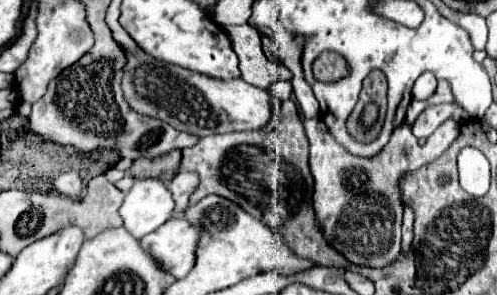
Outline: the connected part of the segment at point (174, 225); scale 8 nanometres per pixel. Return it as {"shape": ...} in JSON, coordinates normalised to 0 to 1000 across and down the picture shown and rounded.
{"shape":[[[366,739],[330,753],[306,793],[294,793],[282,814],[282,834],[314,875],[322,908],[350,942],[370,942],[390,902],[394,807],[402,800],[398,773],[382,766]]]}

